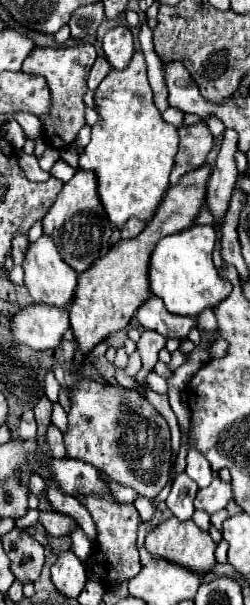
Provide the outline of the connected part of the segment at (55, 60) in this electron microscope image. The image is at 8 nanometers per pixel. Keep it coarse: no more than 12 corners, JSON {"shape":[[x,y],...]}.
{"shape":[[88,42],[34,48],[22,70],[44,76],[52,110],[44,136],[58,148],[86,126]]}

